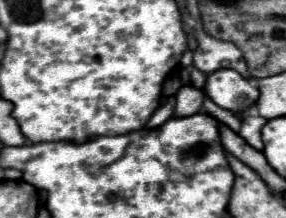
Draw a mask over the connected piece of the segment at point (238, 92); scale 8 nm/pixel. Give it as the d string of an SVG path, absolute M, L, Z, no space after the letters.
M219 70L207 76L205 94L221 108L233 110L233 114L249 110L257 98L259 90L247 78L235 70Z

